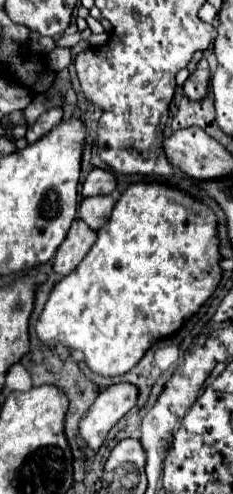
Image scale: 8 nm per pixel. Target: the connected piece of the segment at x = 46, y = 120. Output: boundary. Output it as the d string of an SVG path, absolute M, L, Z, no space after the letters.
M49 108L45 114L41 114L41 116L37 118L37 122L29 128L29 132L27 132L27 142L35 142L35 140L39 140L41 136L45 136L45 134L57 124L57 120L61 120L61 116L63 116L63 110L61 110L61 108Z

